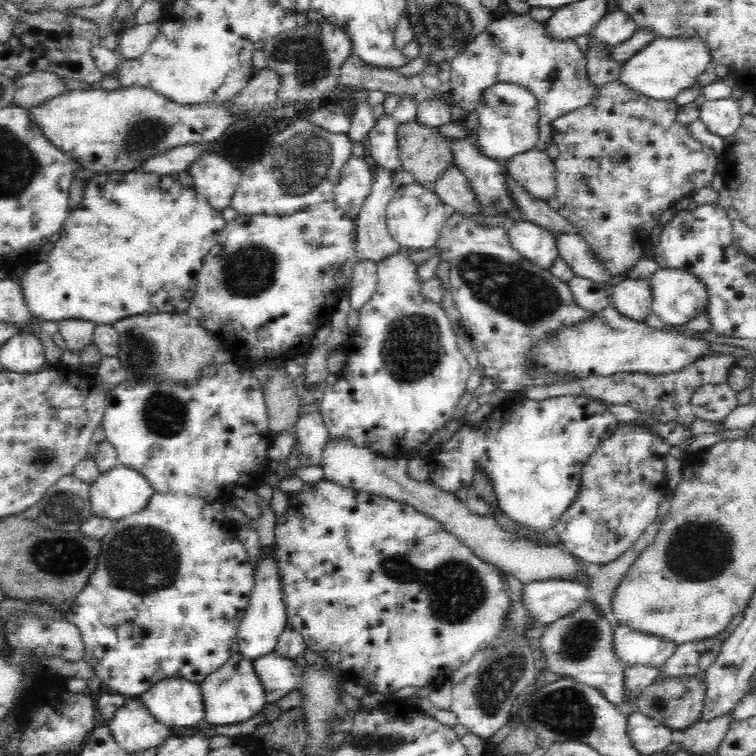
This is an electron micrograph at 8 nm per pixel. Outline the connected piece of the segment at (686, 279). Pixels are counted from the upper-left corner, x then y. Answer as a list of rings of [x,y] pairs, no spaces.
[[[662,267],[651,276],[648,283],[652,293],[651,312],[666,324],[680,326],[694,316],[705,314],[706,306],[709,304],[708,290],[697,275],[690,274],[689,271]]]

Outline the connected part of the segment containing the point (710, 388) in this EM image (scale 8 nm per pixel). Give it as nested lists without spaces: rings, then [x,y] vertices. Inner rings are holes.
[[[726,382],[722,384],[709,384],[698,388],[698,404],[694,404],[697,418],[708,421],[714,426],[719,424],[730,410],[738,406],[738,394]],[[696,406],[702,406],[701,416]]]

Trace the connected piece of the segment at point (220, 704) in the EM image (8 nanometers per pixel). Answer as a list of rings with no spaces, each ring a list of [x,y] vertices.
[[[242,653],[231,656],[218,670],[206,675],[199,683],[204,703],[204,719],[208,724],[236,724],[246,722],[260,713],[267,703],[265,699],[265,687],[261,685],[261,679],[253,669],[253,661]]]

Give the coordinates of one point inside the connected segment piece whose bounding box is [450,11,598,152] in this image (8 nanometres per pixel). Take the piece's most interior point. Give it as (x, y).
(515, 49)

